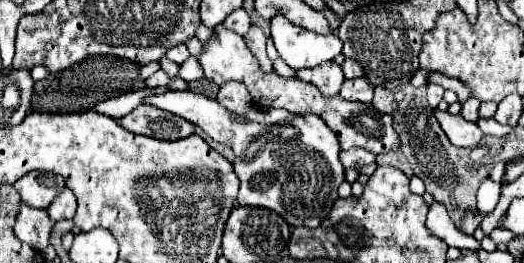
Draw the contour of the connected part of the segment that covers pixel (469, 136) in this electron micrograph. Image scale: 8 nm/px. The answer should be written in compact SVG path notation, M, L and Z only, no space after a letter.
M436 109L434 117L440 123L442 131L446 133L446 137L450 139L452 145L474 149L480 143L480 139L482 139L480 127L476 123L466 121L462 115L450 115L448 111Z

